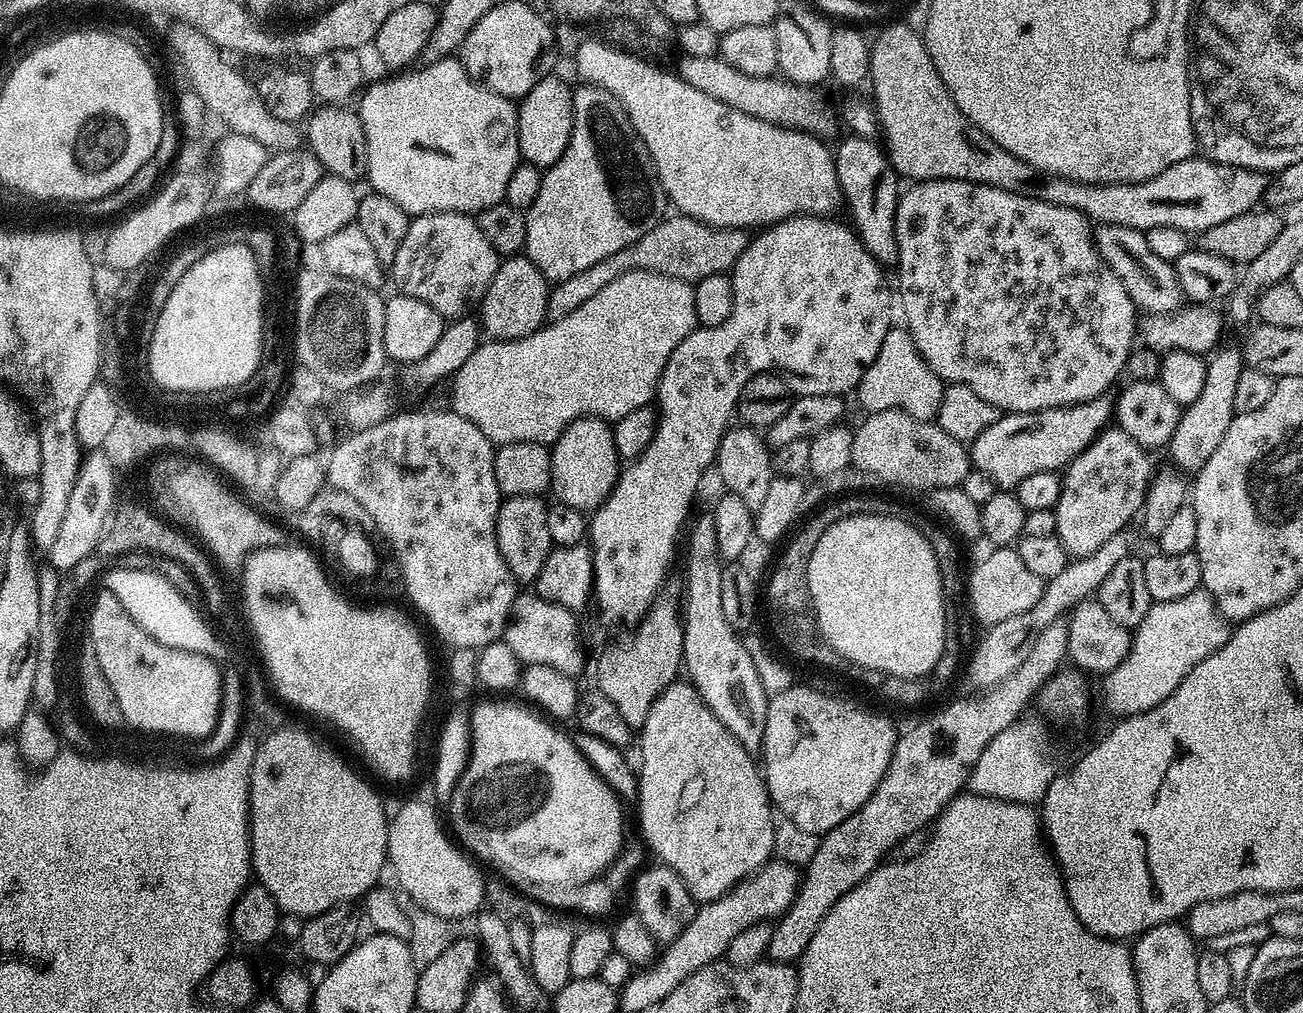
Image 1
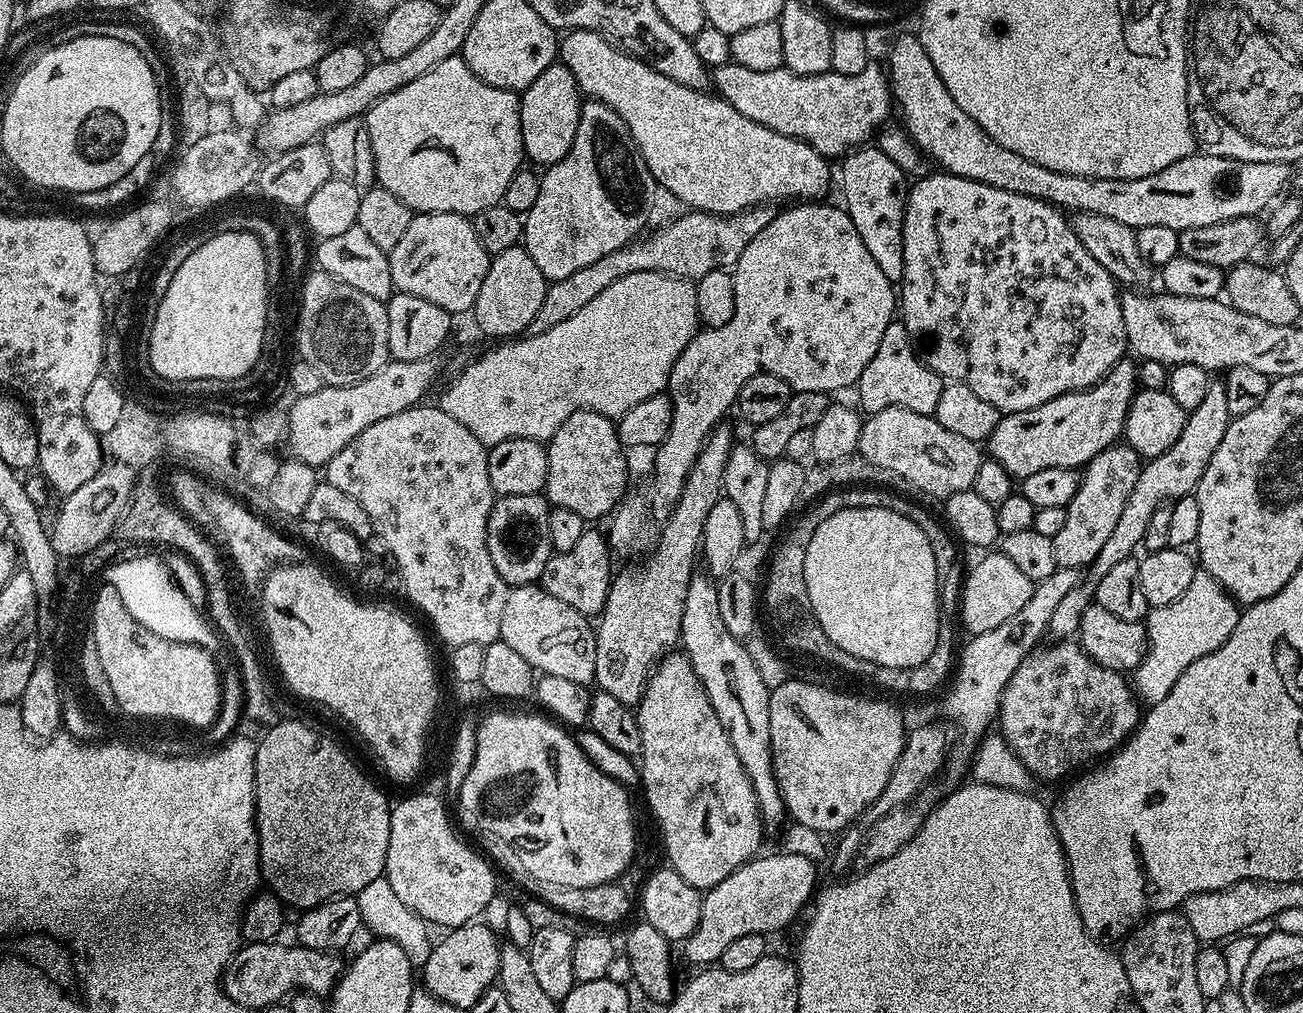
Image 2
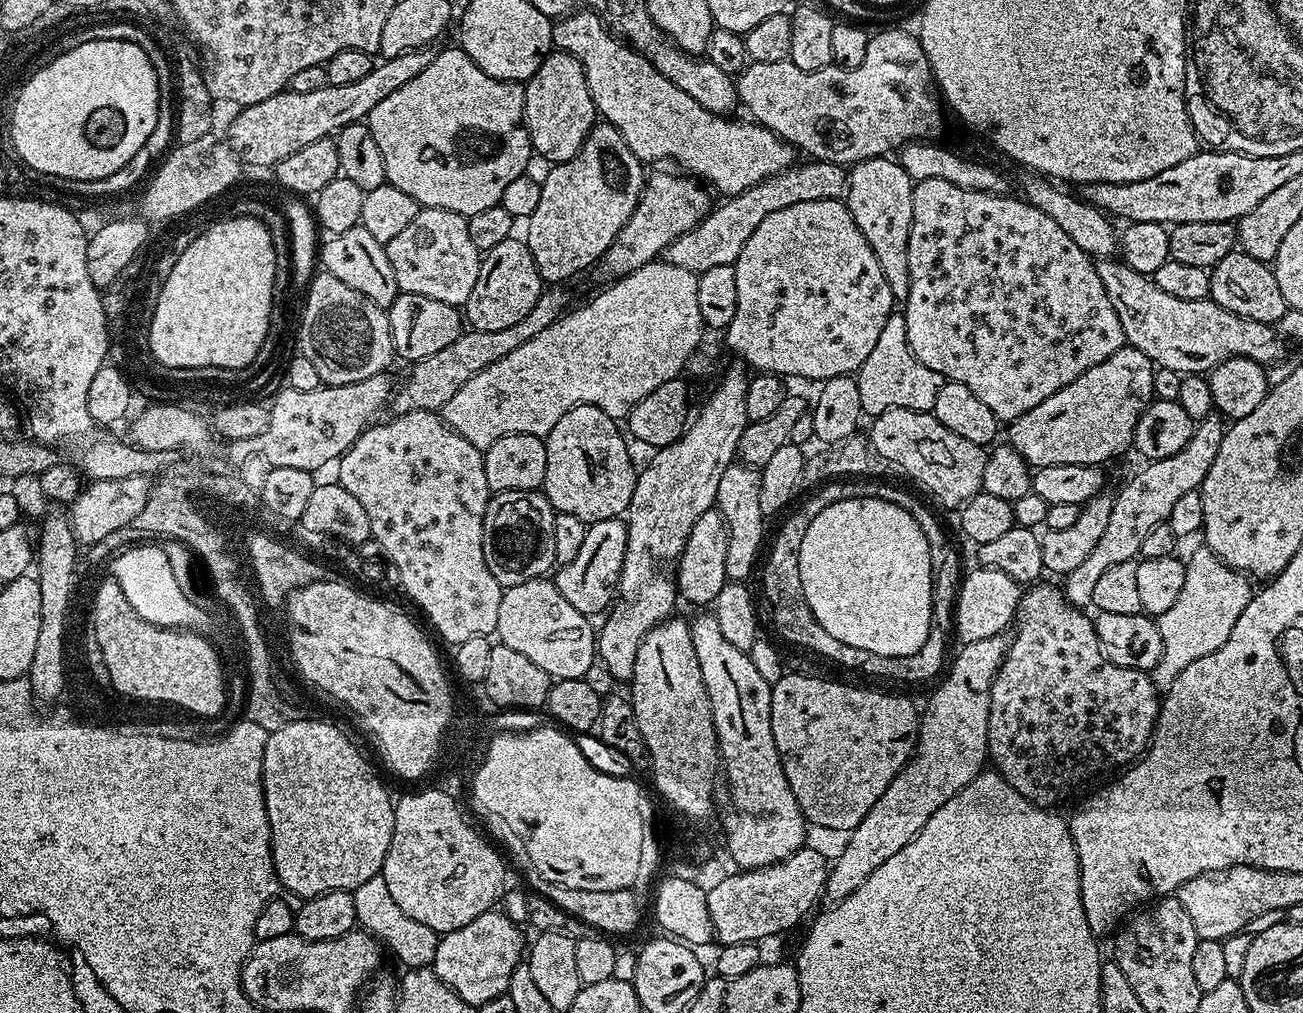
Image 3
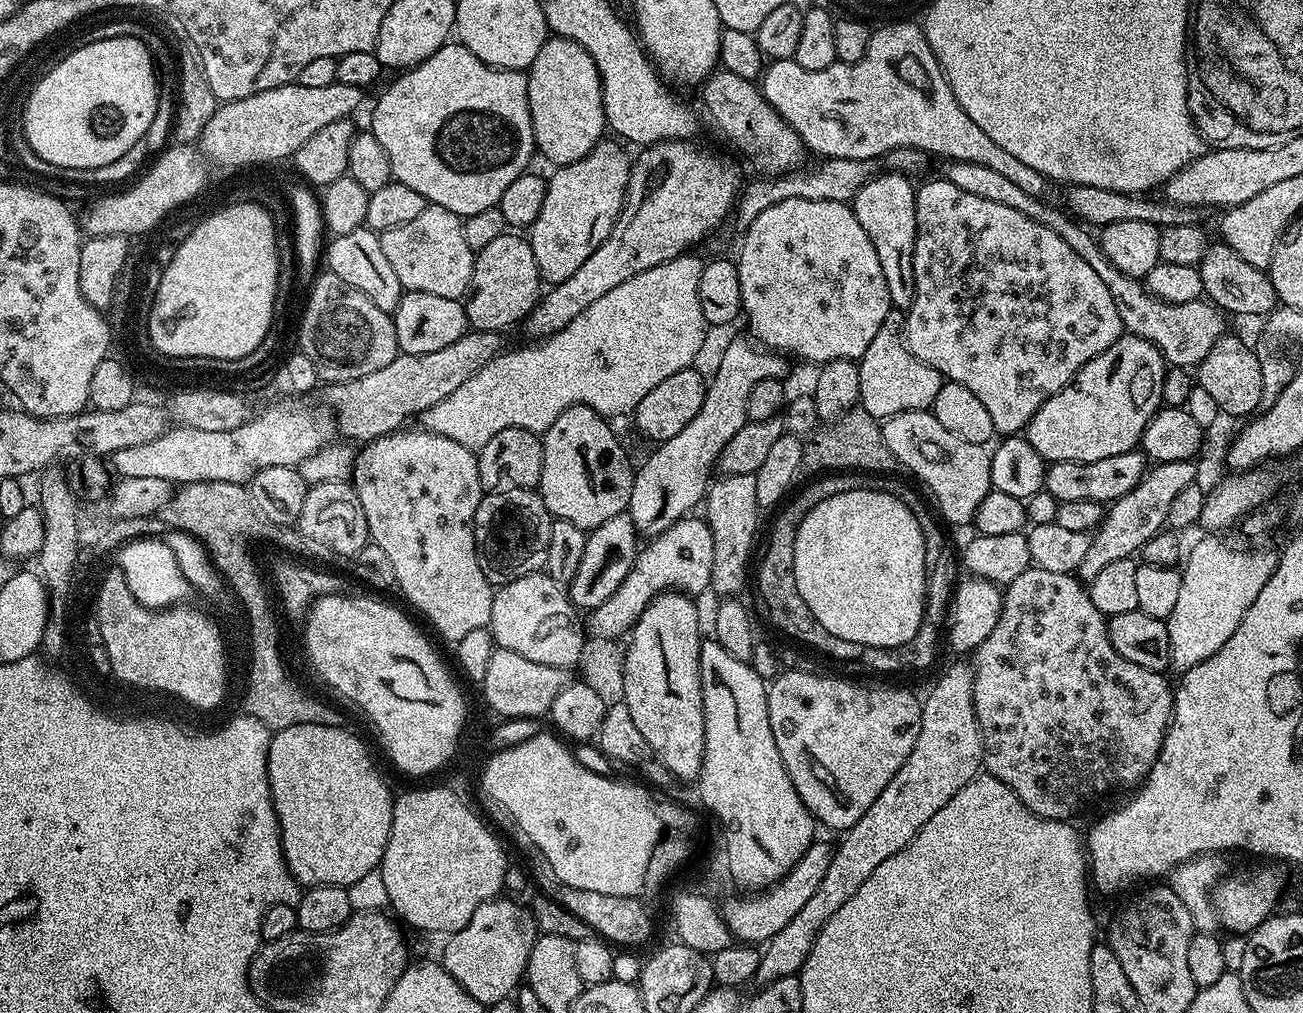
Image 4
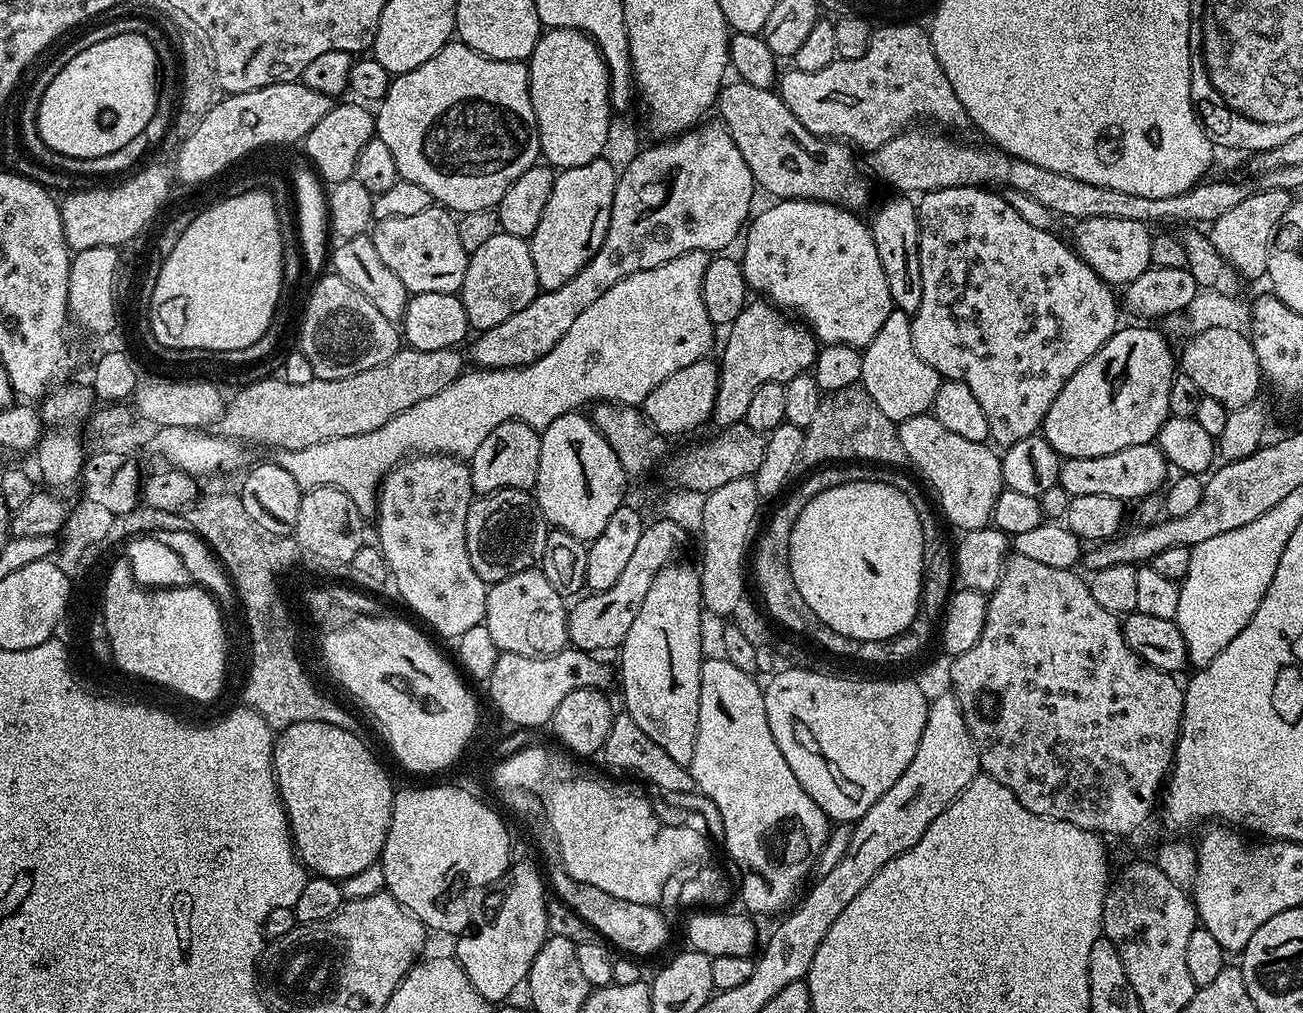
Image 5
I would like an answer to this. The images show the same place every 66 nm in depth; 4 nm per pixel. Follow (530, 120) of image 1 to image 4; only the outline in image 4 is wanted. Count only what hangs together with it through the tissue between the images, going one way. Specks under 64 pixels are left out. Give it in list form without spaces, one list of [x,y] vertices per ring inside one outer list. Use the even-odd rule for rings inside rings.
[[[552,36],[538,50],[538,58],[534,58],[526,75],[536,152],[544,155],[552,166],[586,158],[606,136],[600,75],[590,54],[578,42]]]

